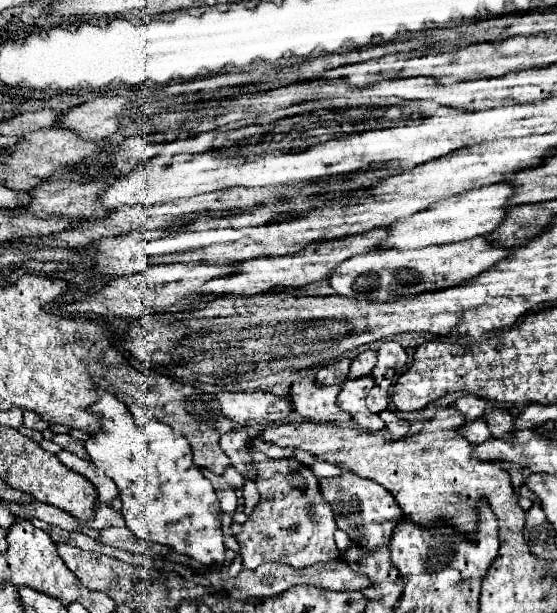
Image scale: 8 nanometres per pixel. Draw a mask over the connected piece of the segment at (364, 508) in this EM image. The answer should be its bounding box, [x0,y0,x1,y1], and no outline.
[319,472,405,550]

